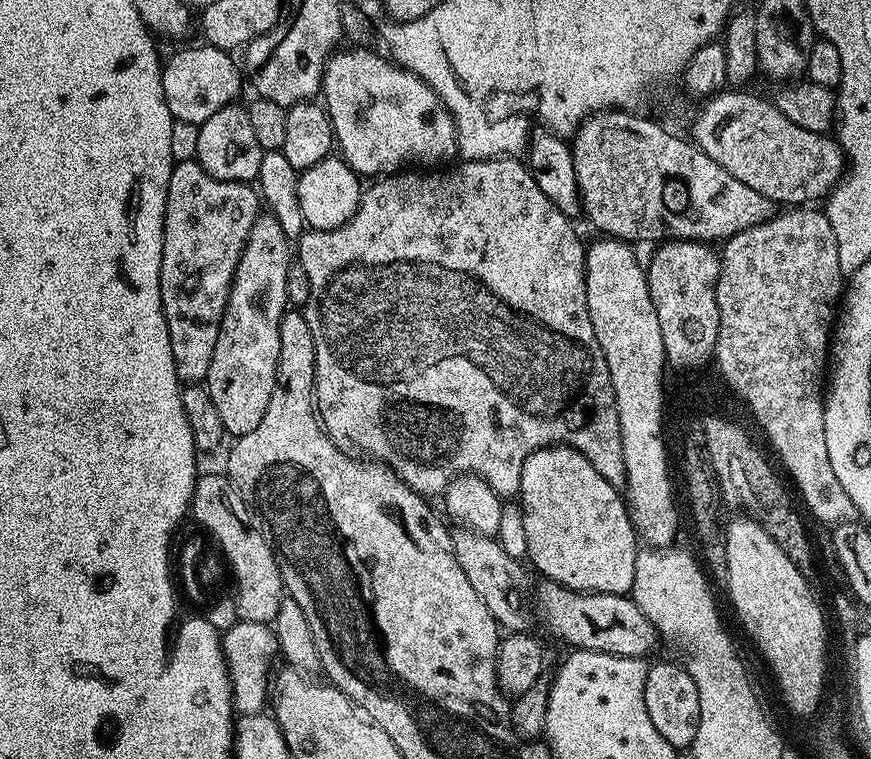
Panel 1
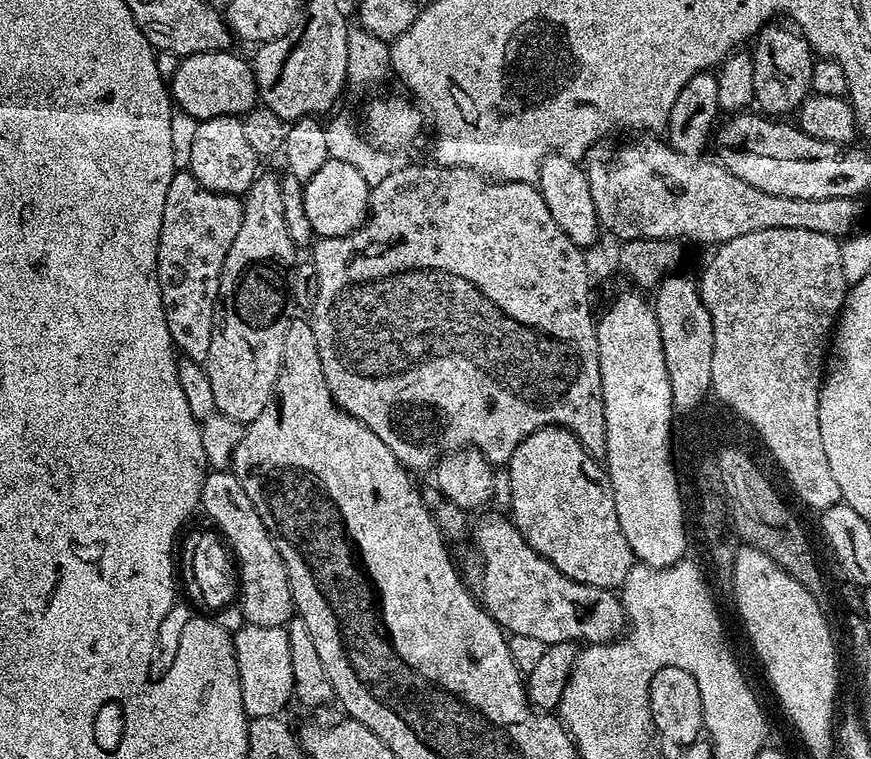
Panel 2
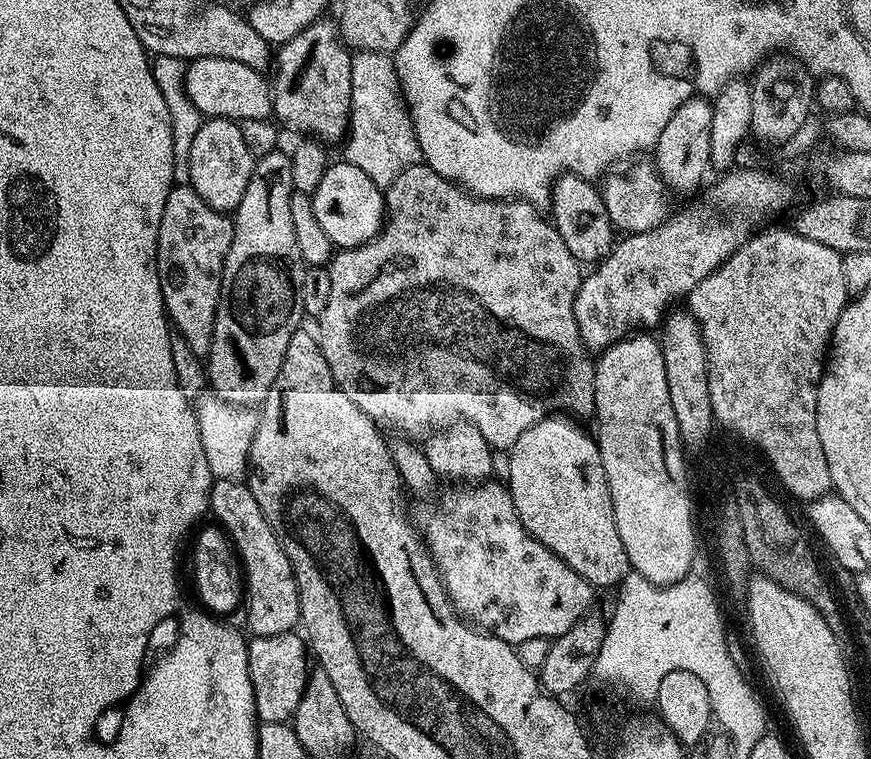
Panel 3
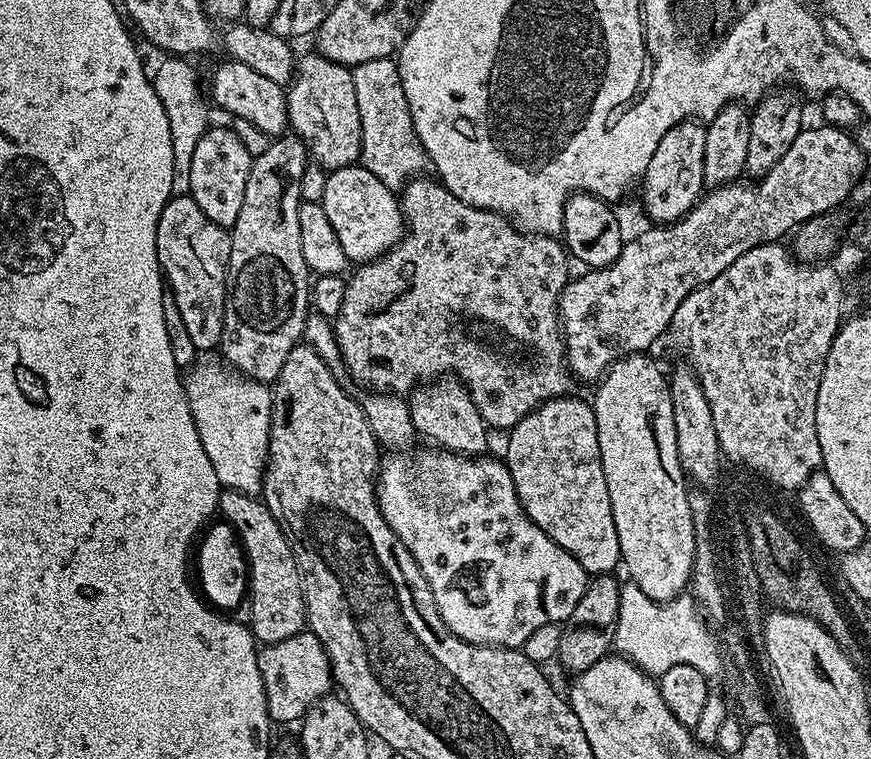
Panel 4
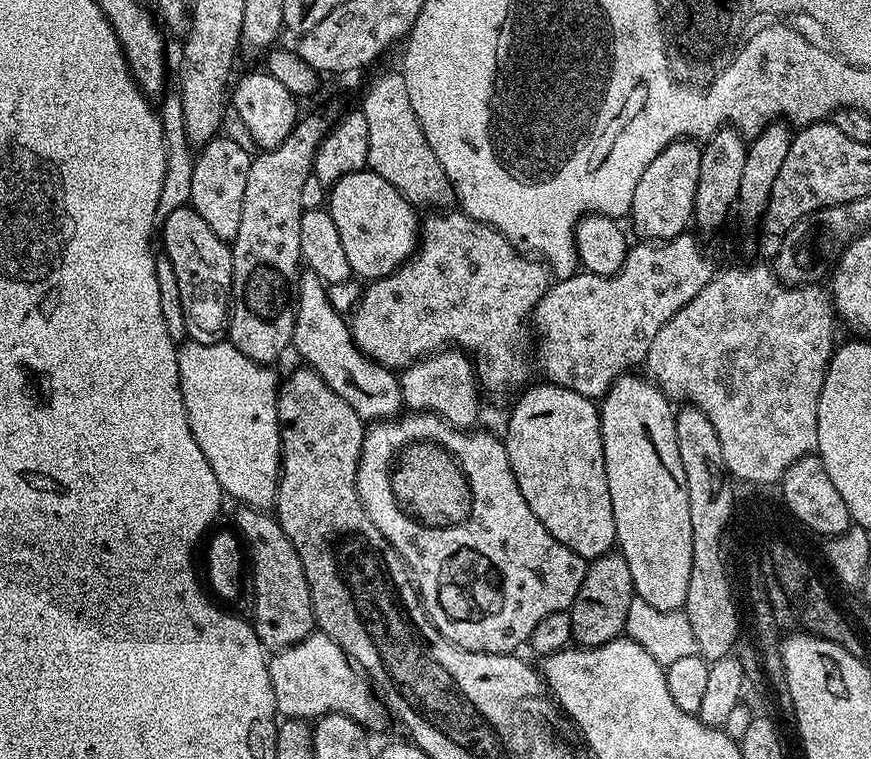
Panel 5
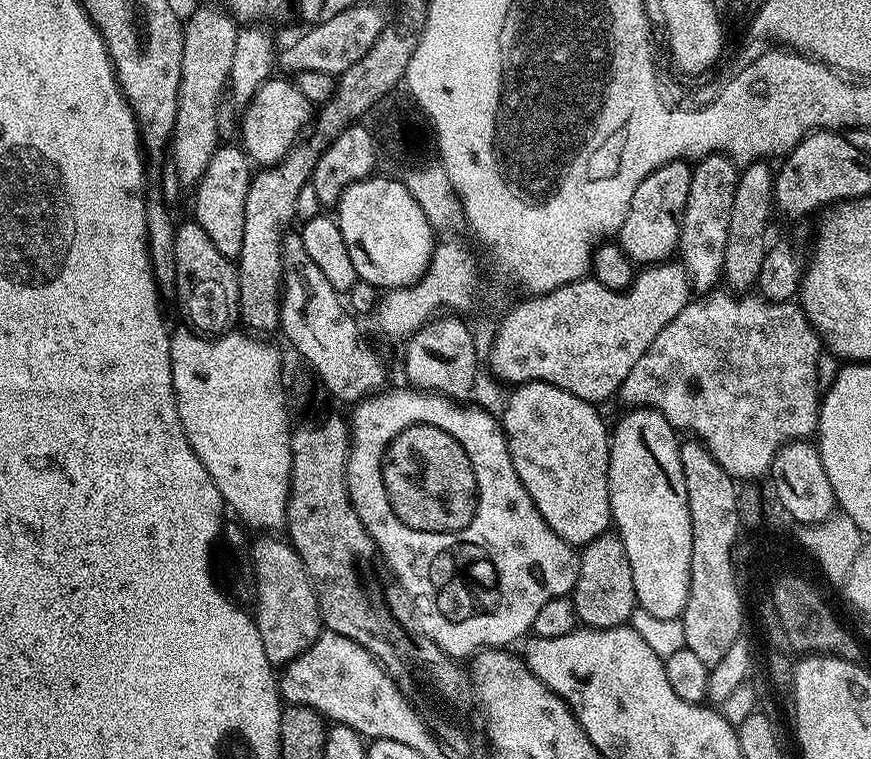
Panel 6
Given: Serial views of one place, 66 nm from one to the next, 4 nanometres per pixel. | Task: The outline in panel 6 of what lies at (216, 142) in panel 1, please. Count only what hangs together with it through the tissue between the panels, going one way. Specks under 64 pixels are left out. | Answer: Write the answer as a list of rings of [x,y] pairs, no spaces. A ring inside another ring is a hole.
[[[221,146],[216,149],[214,158],[210,158],[206,174],[202,174],[194,189],[195,224],[202,226],[210,242],[214,242],[214,246],[218,246],[218,250],[222,250],[222,254],[229,258],[239,257],[242,250],[242,233],[246,226],[246,194],[250,190],[253,175],[253,165],[243,147]]]

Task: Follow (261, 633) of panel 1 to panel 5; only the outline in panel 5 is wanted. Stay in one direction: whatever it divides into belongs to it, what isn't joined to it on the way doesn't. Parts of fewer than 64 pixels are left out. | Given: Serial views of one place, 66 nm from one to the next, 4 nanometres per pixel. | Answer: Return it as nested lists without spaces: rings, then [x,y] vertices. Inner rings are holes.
[[[313,630],[302,642],[279,649],[269,659],[268,669],[270,686],[274,686],[276,711],[281,717],[308,720],[337,712],[346,714],[346,718],[354,718],[354,722],[372,734],[390,724],[388,711],[373,692],[368,677],[348,659],[342,646],[324,632]]]

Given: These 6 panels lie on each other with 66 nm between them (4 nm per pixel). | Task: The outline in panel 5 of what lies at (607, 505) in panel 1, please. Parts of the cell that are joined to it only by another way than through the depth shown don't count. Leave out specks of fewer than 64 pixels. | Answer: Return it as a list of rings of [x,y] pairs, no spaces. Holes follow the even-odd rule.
[[[533,383],[531,386],[525,387],[515,397],[515,400],[517,399],[516,405],[513,406],[512,413],[508,416],[508,433],[503,433],[502,436],[504,449],[508,451],[510,470],[514,470],[514,478],[522,490],[522,498],[526,498],[526,506],[530,506],[530,510],[534,510],[534,514],[538,517],[538,522],[542,522],[542,526],[546,526],[546,530],[550,530],[550,534],[554,534],[554,538],[558,538],[558,542],[562,542],[562,546],[574,550],[574,554],[581,556],[585,562],[591,562],[599,558],[599,556],[605,556],[606,553],[613,551],[616,544],[614,506],[610,502],[610,486],[606,482],[606,474],[604,473],[604,447],[600,437],[600,410],[589,397],[578,394],[569,388],[563,388],[560,384],[543,383]]]

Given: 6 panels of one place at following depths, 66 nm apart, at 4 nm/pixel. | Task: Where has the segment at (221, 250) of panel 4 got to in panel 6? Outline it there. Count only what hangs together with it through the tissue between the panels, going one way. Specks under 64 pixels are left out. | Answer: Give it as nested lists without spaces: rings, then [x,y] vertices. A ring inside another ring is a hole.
[[[195,222],[177,223],[176,233],[174,234],[174,263],[178,266],[178,278],[176,279],[176,295],[175,299],[180,300],[180,308],[184,311],[184,316],[189,320],[191,327],[200,334],[223,334],[233,327],[232,319],[237,319],[240,310],[240,295],[238,294],[238,274],[236,273],[236,265],[229,257],[222,254],[222,250],[218,250],[218,246],[214,246],[214,242],[210,242],[206,230],[202,230],[202,226],[198,226]]]

